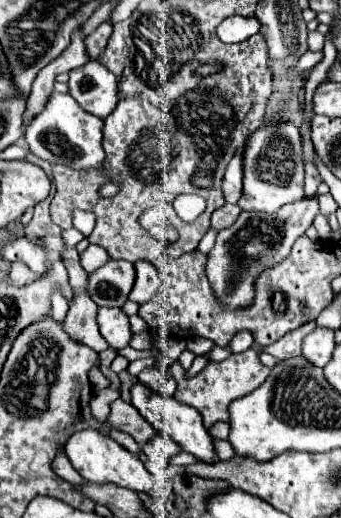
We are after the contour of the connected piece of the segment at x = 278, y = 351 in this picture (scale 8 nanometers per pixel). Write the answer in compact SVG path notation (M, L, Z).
M310 321L310 323L302 325L302 327L298 327L298 329L290 331L290 333L286 333L282 339L274 341L272 345L266 345L264 351L270 353L270 355L274 355L278 361L284 361L284 359L296 357L296 355L302 353L302 339L304 339L314 327L316 327L316 323Z

